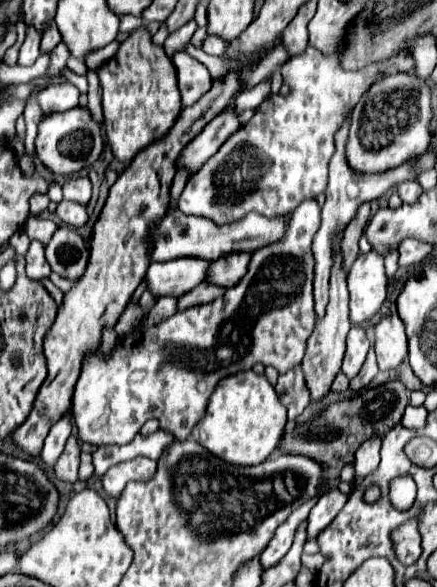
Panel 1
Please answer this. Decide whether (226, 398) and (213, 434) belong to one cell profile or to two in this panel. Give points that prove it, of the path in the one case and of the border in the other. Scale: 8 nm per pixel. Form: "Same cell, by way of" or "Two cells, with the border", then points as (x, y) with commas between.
Same cell, by way of (224, 413)

